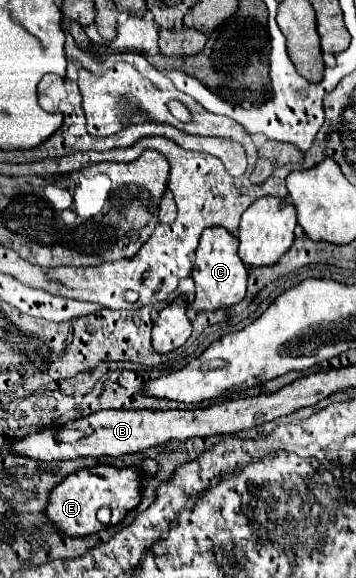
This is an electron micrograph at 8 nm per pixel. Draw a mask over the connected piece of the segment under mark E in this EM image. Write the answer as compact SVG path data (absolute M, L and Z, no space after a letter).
M96 465L80 469L68 475L60 485L56 485L44 509L46 519L56 527L60 535L66 537L84 537L98 533L104 525L98 521L96 513L100 507L110 507L112 525L120 523L124 515L134 509L140 501L140 485L138 485L138 469L116 469L112 465Z

